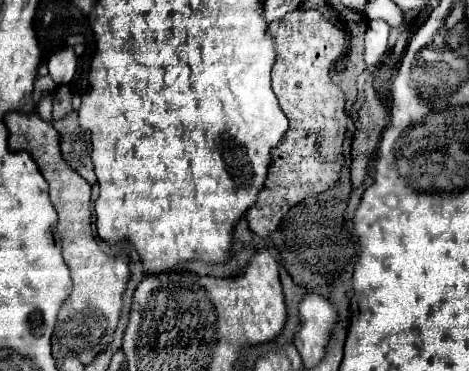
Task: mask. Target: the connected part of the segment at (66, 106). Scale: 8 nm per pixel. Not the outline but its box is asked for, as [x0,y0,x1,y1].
[52,86,72,120]

